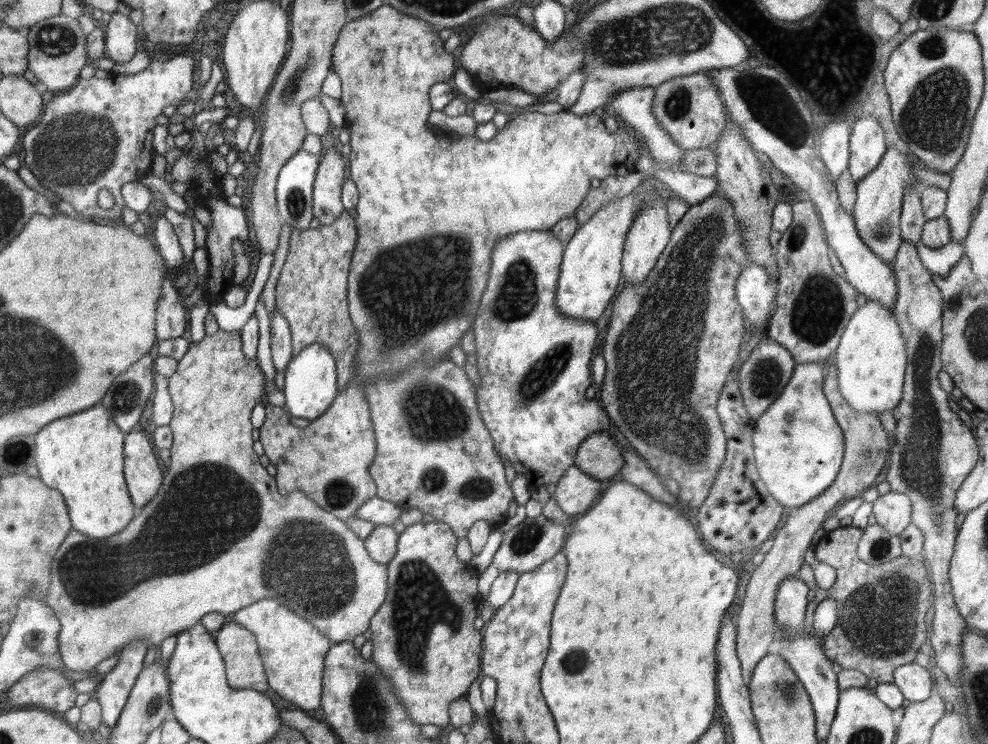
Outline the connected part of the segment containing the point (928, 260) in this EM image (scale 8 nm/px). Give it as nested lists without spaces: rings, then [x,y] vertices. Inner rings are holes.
[[[922,241],[915,244],[921,263],[933,274],[944,276],[965,254],[963,242],[948,242],[940,248],[930,248]]]

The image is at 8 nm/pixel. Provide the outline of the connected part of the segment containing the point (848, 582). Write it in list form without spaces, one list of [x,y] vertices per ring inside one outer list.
[[[849,525],[838,527],[828,531],[815,544],[814,556],[819,564],[826,564],[836,569],[836,581],[830,589],[822,589],[816,585],[814,573],[808,564],[802,565],[797,577],[807,583],[810,589],[814,590],[814,598],[807,604],[805,620],[806,629],[813,630],[813,616],[819,602],[826,597],[837,601],[838,618],[836,626],[823,636],[823,651],[826,658],[831,662],[840,664],[846,670],[859,670],[869,679],[874,678],[878,683],[892,683],[894,671],[902,665],[914,662],[920,646],[926,642],[928,626],[924,621],[925,612],[931,606],[932,581],[928,576],[923,559],[908,558],[902,555],[890,563],[882,565],[870,565],[862,562],[857,555],[857,546],[861,539],[863,529]]]

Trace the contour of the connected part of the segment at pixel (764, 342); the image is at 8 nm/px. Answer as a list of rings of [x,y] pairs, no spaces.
[[[764,337],[750,352],[750,356],[739,367],[739,387],[743,396],[745,409],[748,411],[752,422],[760,418],[760,415],[780,396],[782,389],[791,379],[796,362],[777,342]]]

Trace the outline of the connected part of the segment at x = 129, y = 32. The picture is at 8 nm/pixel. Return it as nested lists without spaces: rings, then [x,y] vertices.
[[[113,12],[106,24],[105,43],[106,56],[116,63],[124,64],[135,55],[136,25],[124,14]]]

